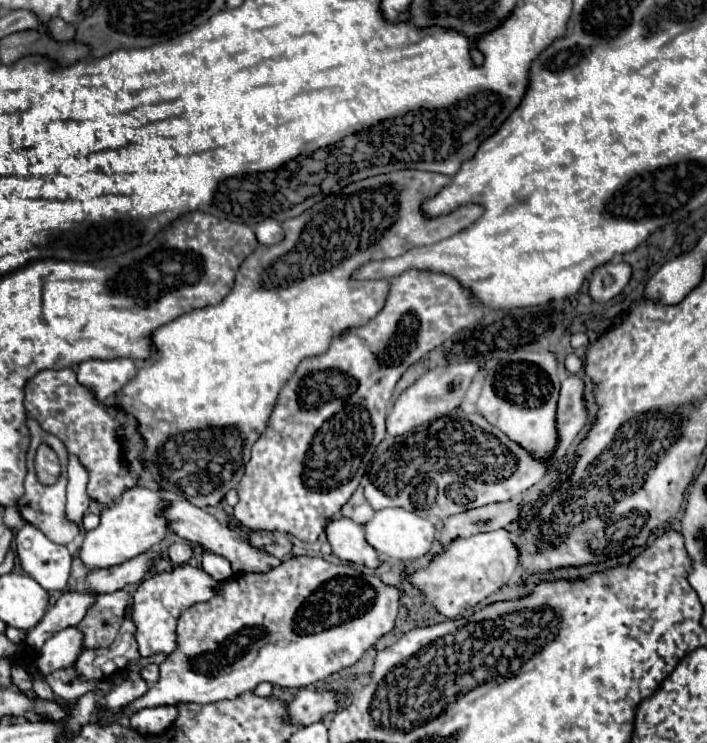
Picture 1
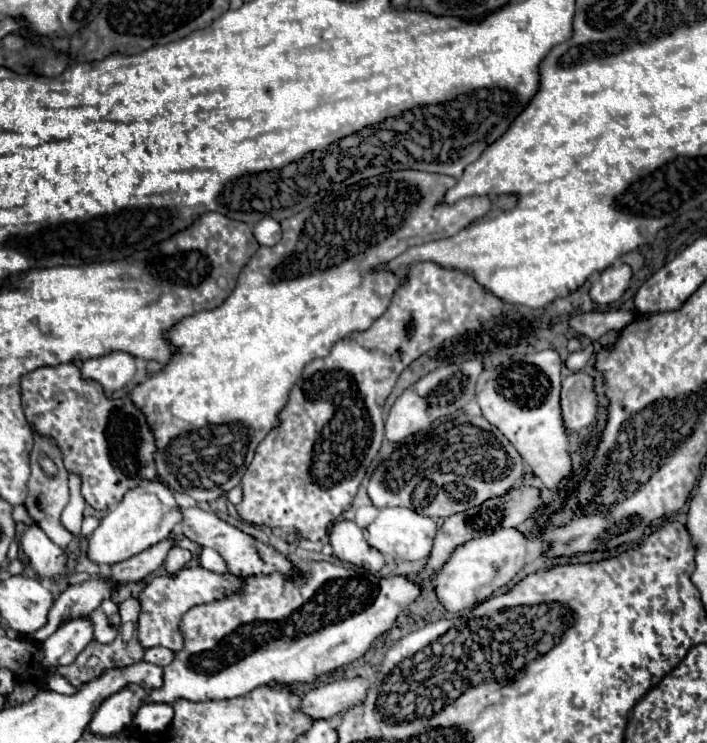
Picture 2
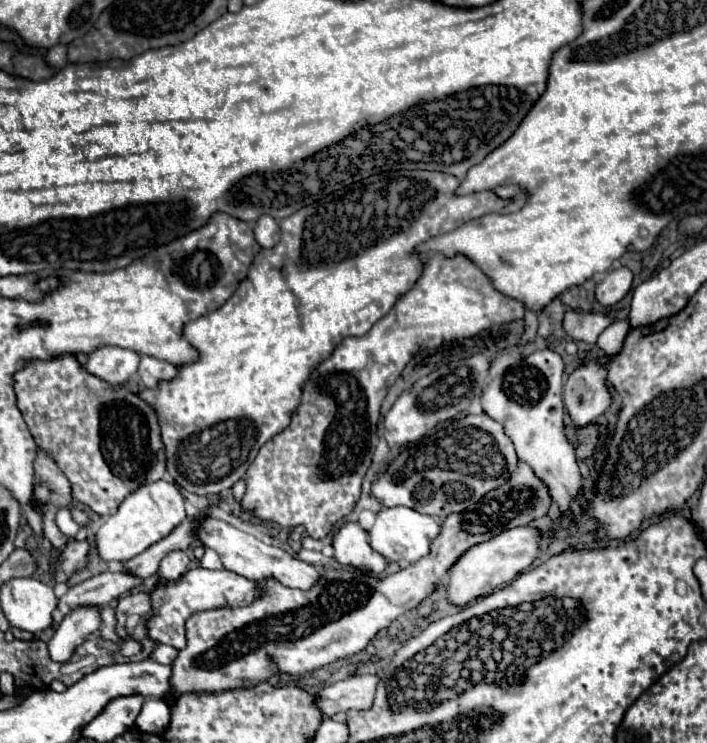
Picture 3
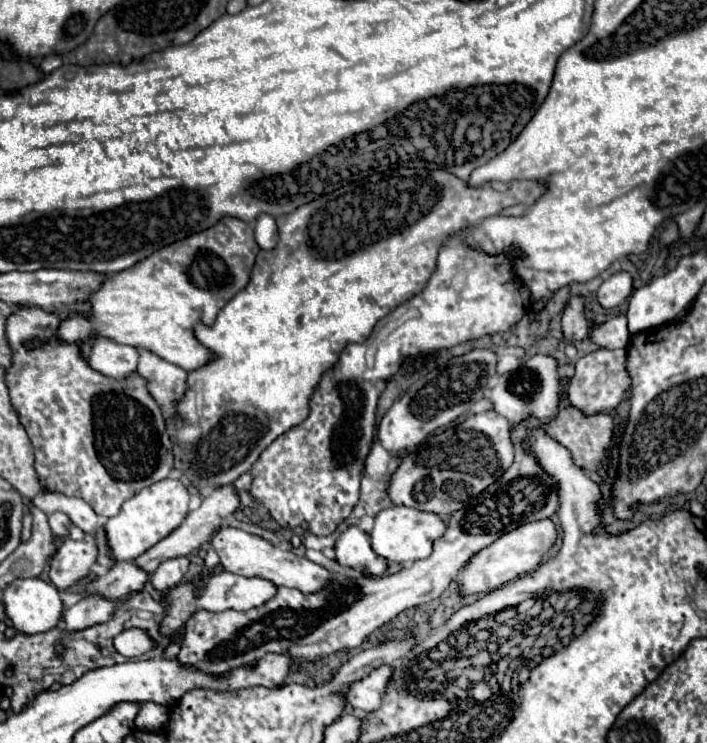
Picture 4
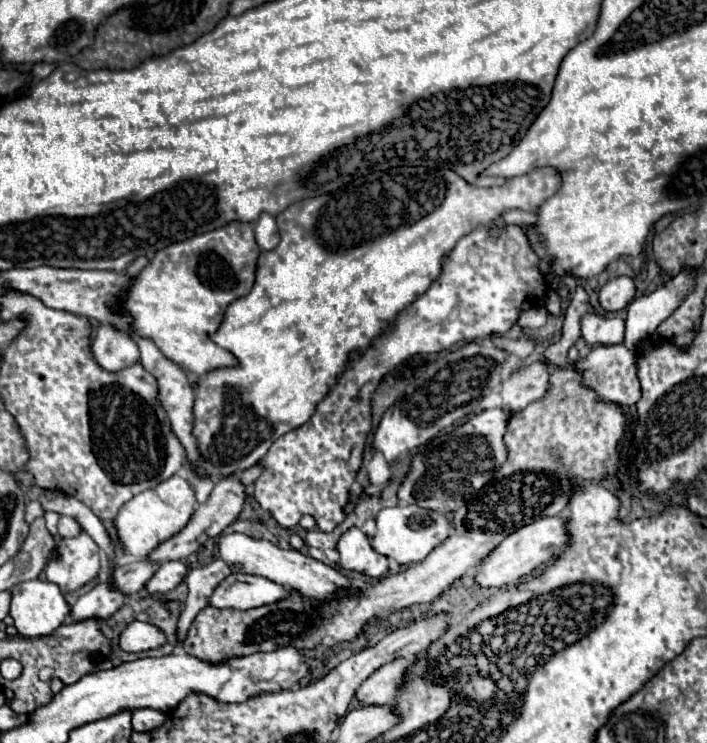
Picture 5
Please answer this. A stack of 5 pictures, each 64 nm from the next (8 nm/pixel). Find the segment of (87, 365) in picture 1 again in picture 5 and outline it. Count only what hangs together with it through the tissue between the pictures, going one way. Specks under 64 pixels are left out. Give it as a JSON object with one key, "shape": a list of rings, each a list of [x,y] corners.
{"shape":[[[108,324],[100,326],[98,336],[92,342],[92,356],[96,358],[100,368],[108,372],[120,372],[136,364],[140,350],[126,332],[118,332]]]}

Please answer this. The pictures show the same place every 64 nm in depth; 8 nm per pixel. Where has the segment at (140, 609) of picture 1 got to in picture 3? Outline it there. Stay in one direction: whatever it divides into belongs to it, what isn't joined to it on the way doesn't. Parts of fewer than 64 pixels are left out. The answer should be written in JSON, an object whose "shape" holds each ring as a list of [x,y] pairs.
{"shape":[[[194,568],[182,574],[176,582],[158,582],[148,596],[154,610],[144,624],[148,630],[148,638],[156,644],[168,644],[168,646],[174,646],[176,650],[182,650],[186,646],[184,622],[188,616],[200,610],[210,610],[220,606],[246,606],[258,598],[258,590],[256,590],[256,582],[244,576],[232,574],[228,570]]]}

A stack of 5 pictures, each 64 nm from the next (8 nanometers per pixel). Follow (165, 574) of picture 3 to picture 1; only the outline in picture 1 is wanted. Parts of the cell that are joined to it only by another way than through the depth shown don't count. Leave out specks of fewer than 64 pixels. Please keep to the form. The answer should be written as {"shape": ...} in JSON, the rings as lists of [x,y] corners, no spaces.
{"shape":[[[176,542],[170,546],[168,554],[170,554],[170,560],[174,564],[184,564],[192,558],[192,546],[188,542]]]}

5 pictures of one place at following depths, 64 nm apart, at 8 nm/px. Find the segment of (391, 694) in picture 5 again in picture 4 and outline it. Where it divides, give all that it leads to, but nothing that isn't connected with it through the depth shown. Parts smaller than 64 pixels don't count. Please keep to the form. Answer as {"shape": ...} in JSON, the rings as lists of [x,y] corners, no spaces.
{"shape":[[[380,666],[368,674],[368,678],[362,678],[360,682],[352,682],[348,690],[344,692],[346,706],[352,706],[358,712],[372,712],[380,706],[380,696],[392,676],[390,666]]]}

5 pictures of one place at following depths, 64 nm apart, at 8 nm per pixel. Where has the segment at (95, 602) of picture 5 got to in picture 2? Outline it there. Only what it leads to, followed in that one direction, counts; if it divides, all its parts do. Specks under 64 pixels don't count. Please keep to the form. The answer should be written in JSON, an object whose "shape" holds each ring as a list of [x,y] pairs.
{"shape":[[[78,618],[78,620],[68,620],[56,634],[52,634],[44,644],[44,658],[42,666],[44,668],[54,668],[54,666],[68,666],[76,660],[76,656],[88,646],[92,640],[92,622],[88,618]]]}

